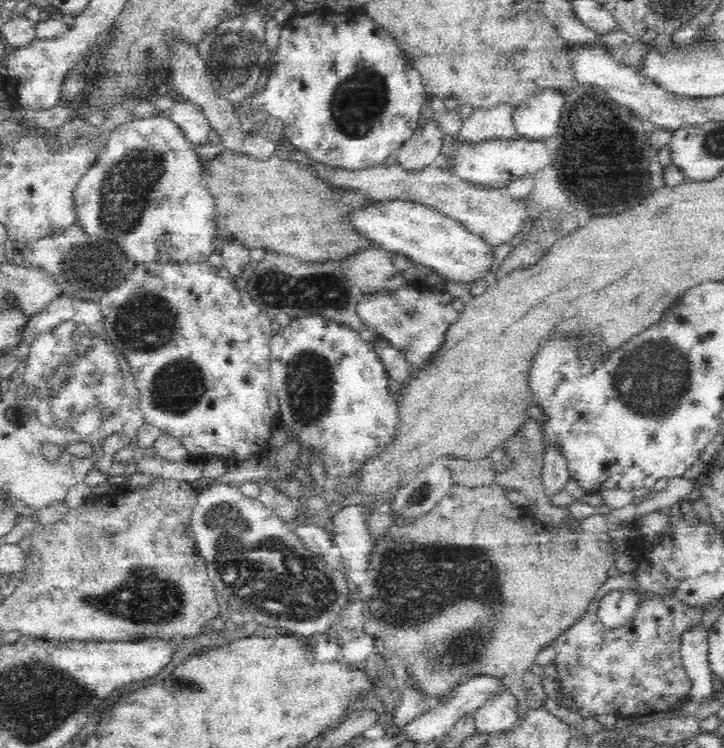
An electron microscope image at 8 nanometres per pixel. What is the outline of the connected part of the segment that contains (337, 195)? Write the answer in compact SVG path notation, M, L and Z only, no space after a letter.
M223 148L220 155L202 164L200 177L203 188L214 200L216 234L221 231L229 240L234 240L243 247L274 250L306 262L322 262L322 260L342 260L348 254L354 254L356 250L370 244L362 234L354 232L354 228L342 220L348 210L354 210L369 200L361 197L356 191L346 192L346 189L332 188L332 185L320 180L302 163L284 160L277 155L268 160L254 160L242 151Z

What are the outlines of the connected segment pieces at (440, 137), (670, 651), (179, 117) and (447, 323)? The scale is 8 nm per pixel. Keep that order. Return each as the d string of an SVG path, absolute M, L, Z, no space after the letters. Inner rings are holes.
M433 116L397 150L398 163L406 170L419 171L442 157L445 136Z
M630 573L610 576L591 601L586 615L562 632L552 644L557 650L555 666L559 676L556 680L561 682L567 694L573 696L575 704L582 706L579 708L582 717L594 718L604 713L614 714L616 717L646 715L671 710L688 699L691 683L681 659L682 635L698 624L702 626L706 610L702 607L688 606L668 596L664 599L649 600L648 603L642 604L641 611L633 619L625 622L621 627L608 628L597 617L602 598L615 590L631 588L633 583L634 578Z
M176 98L165 116L182 130L192 144L202 145L210 140L210 132L214 127L198 104Z
M411 286L397 289L382 288L362 294L357 304L358 316L367 326L367 331L396 349L407 358L416 370L429 367L448 338L449 328L458 320L467 299L452 296L442 290L429 290L423 294Z

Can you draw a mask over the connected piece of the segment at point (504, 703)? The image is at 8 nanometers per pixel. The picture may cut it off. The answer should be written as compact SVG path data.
M507 687L498 688L476 712L475 725L484 732L508 730L520 722L520 706L516 695Z

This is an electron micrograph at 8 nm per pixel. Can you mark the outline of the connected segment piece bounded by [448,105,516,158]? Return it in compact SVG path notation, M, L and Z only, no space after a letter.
M498 105L492 110L487 108L475 109L463 117L461 130L454 141L452 150L448 150L449 158L456 158L462 145L475 145L487 140L516 138L513 126L513 110L508 105Z

